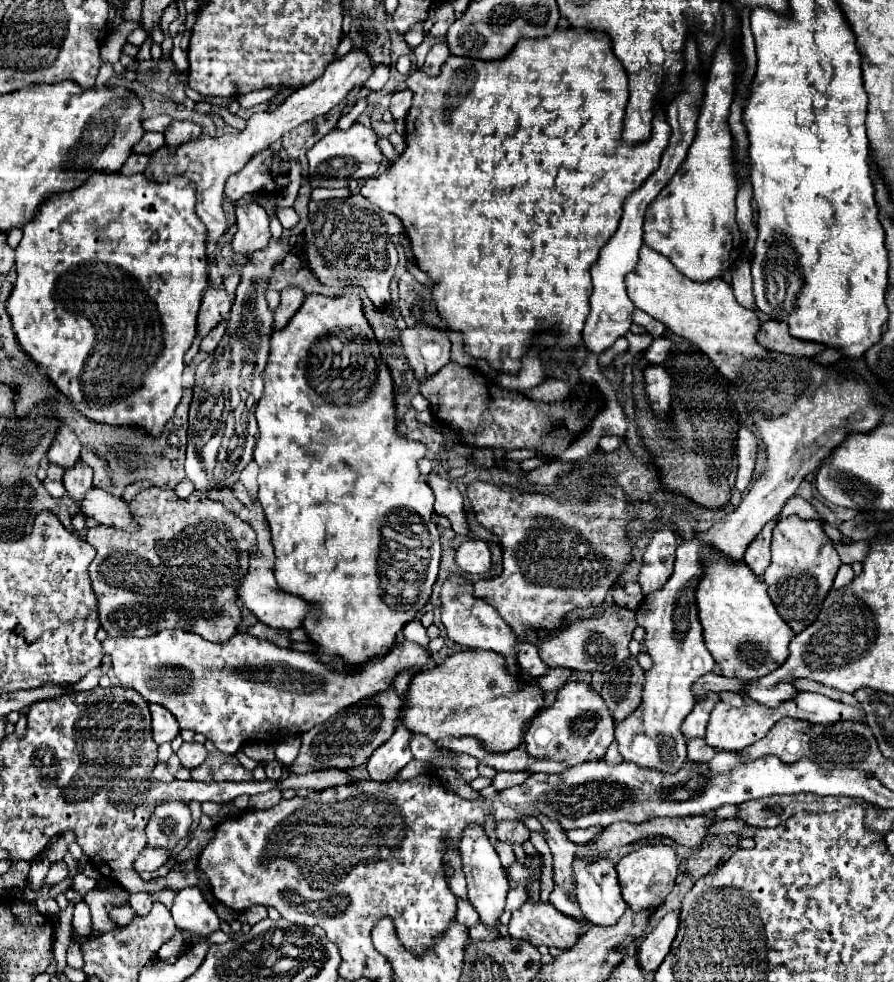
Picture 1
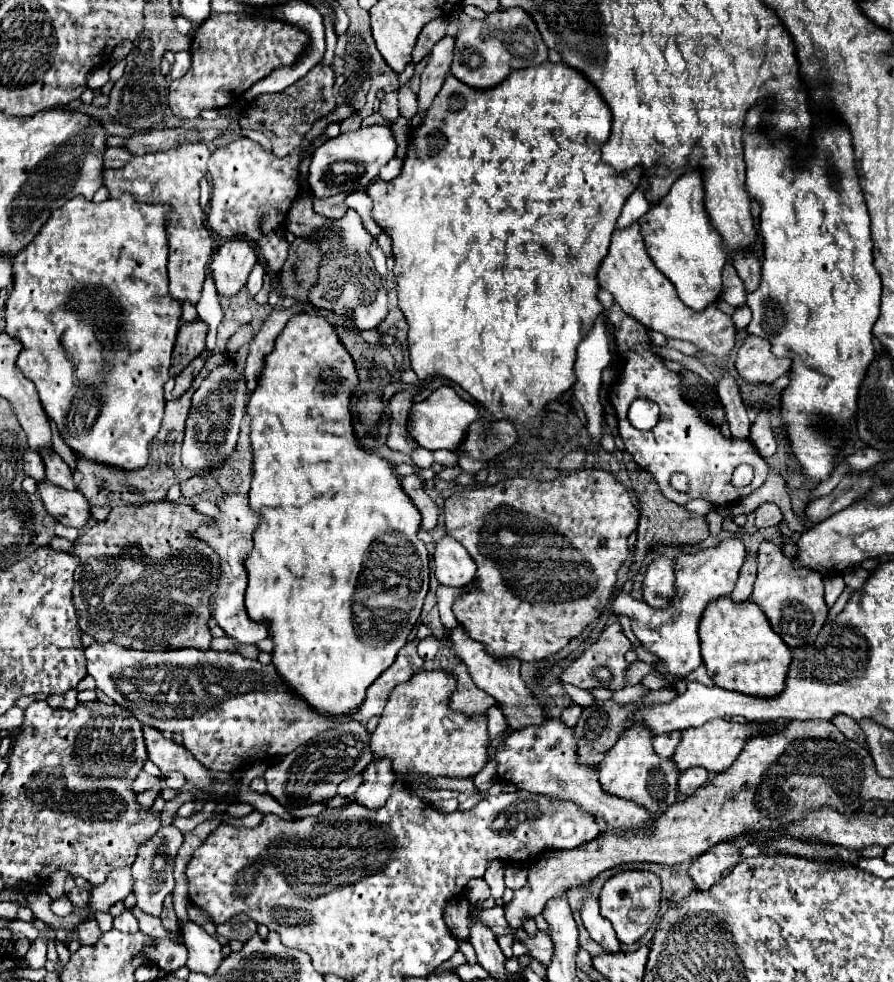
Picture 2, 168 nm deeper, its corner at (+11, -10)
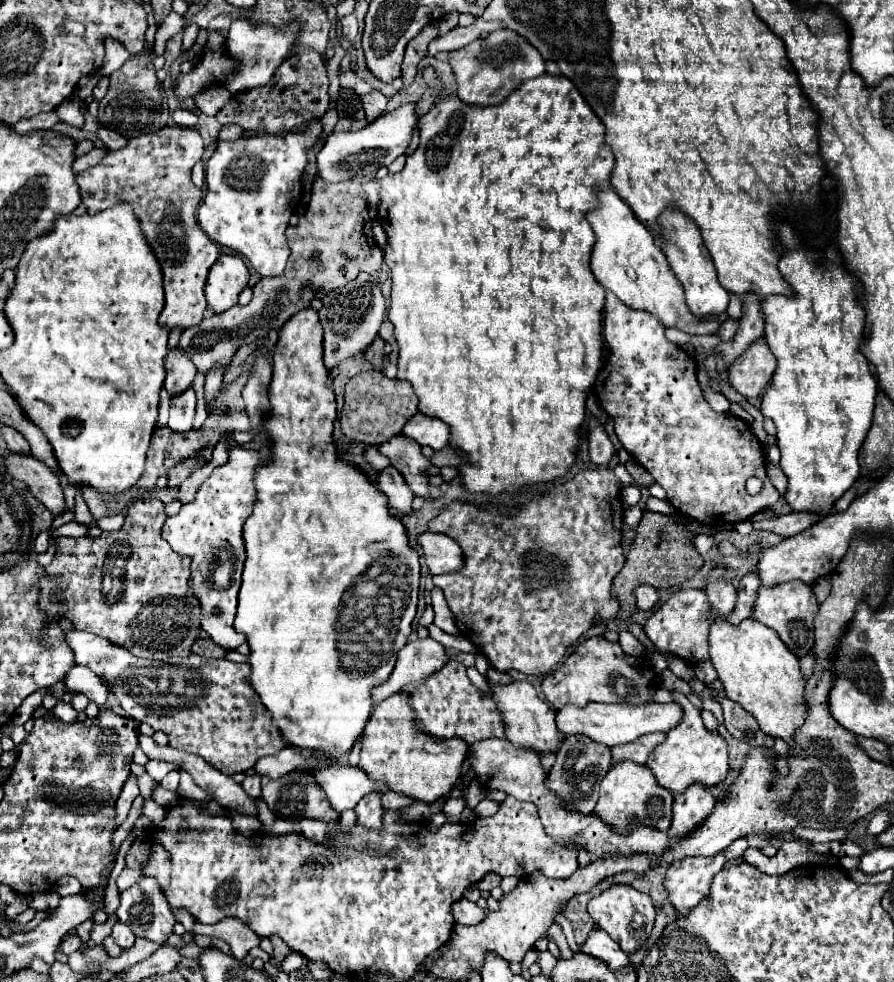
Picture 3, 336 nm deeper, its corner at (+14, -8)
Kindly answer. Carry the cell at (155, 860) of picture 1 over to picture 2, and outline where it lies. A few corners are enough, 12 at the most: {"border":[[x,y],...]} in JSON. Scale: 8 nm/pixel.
{"border":[[129,868],[111,872],[91,890],[89,914],[107,912],[125,900],[133,878]]}

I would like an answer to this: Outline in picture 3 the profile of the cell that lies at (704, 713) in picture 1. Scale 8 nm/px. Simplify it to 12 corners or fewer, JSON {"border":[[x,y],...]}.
{"border":[[644,734],[636,742],[614,746],[612,762],[646,764],[666,734]]}

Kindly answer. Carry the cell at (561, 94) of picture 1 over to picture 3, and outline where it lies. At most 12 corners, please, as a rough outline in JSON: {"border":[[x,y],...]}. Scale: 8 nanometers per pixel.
{"border":[[566,76],[376,180],[398,378],[468,490],[564,476],[602,364]]}

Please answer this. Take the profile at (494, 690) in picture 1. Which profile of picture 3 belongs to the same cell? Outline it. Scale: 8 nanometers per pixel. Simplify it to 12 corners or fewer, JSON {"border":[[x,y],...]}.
{"border":[[408,692],[374,706],[358,768],[422,802],[458,782],[468,744],[420,730]]}

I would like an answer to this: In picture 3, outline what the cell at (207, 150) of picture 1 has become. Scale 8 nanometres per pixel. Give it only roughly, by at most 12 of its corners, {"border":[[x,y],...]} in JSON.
{"border":[[194,128],[130,138],[78,174],[88,214],[128,202],[156,252],[160,324],[202,322]]}

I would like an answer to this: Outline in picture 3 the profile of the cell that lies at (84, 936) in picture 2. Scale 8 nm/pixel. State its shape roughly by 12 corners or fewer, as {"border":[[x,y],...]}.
{"border":[[78,934],[62,940],[62,952],[72,954],[84,946]]}

